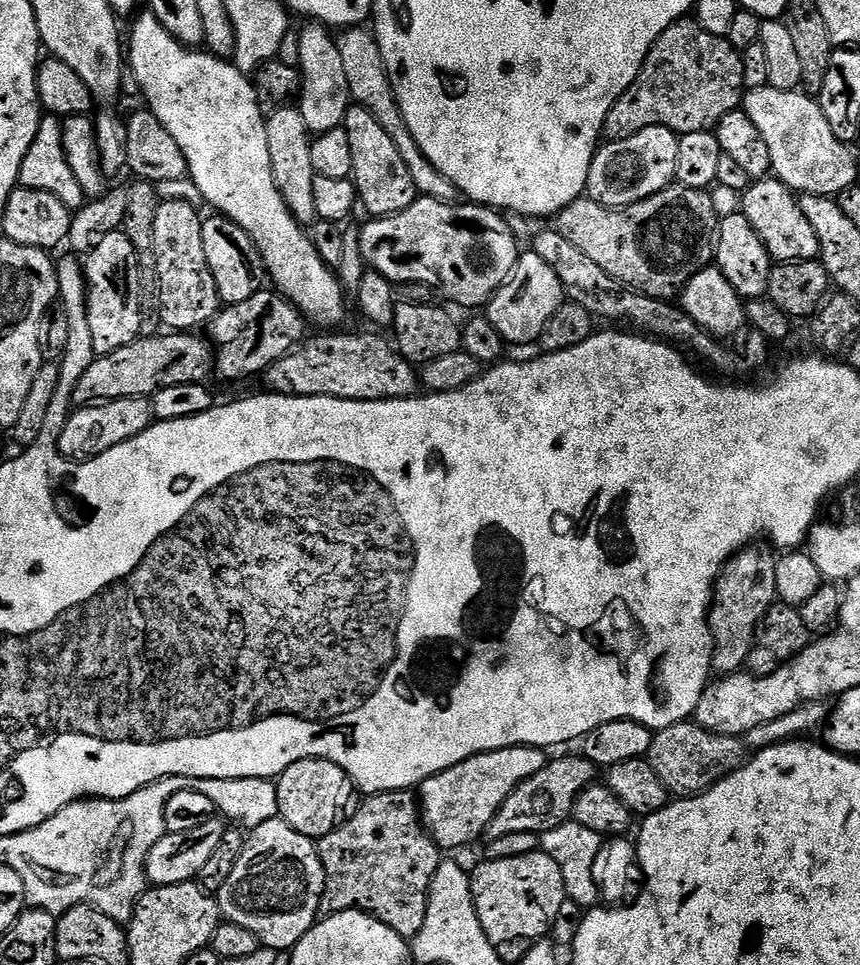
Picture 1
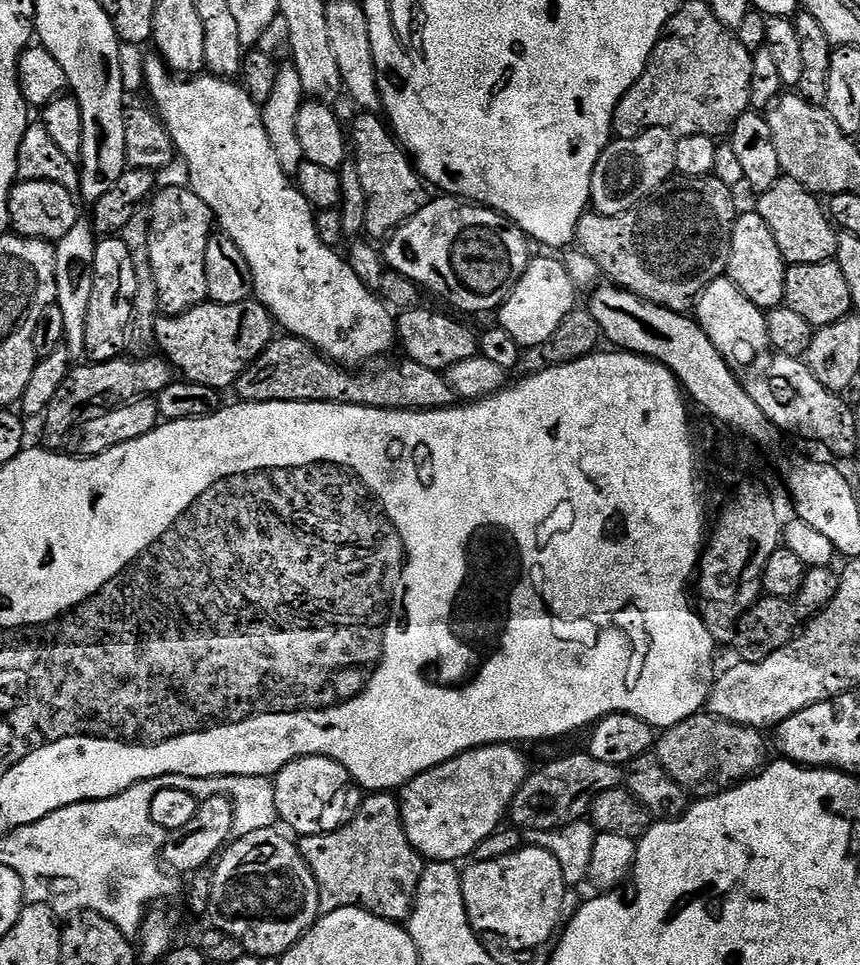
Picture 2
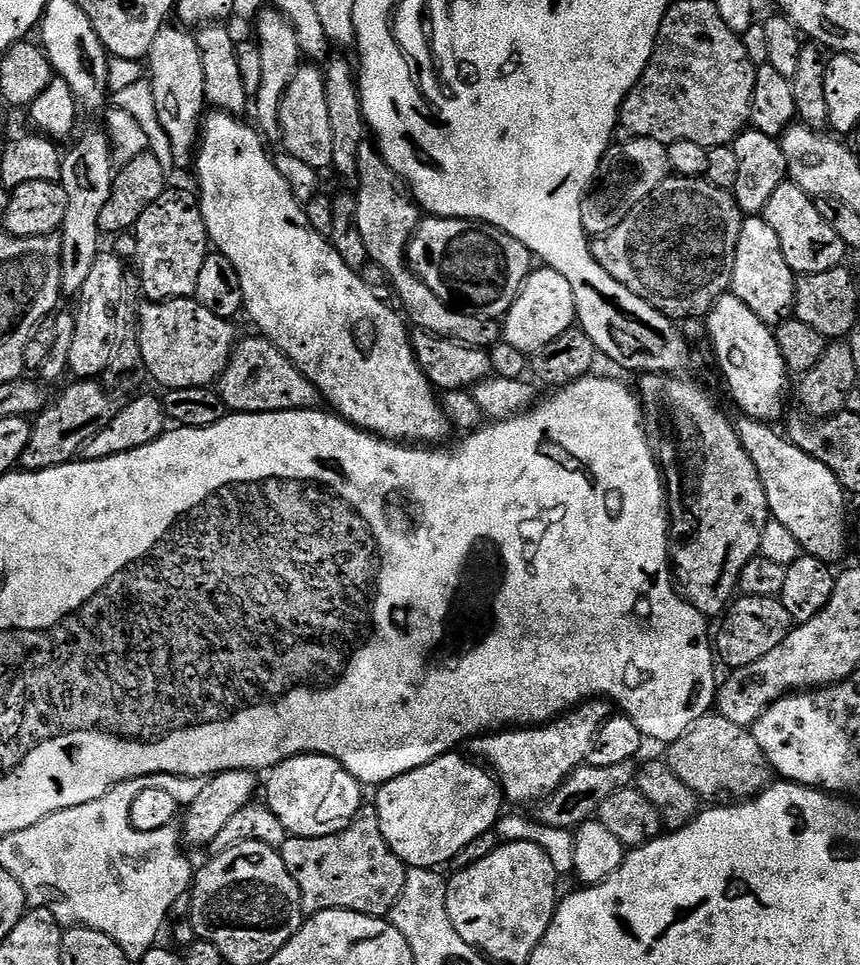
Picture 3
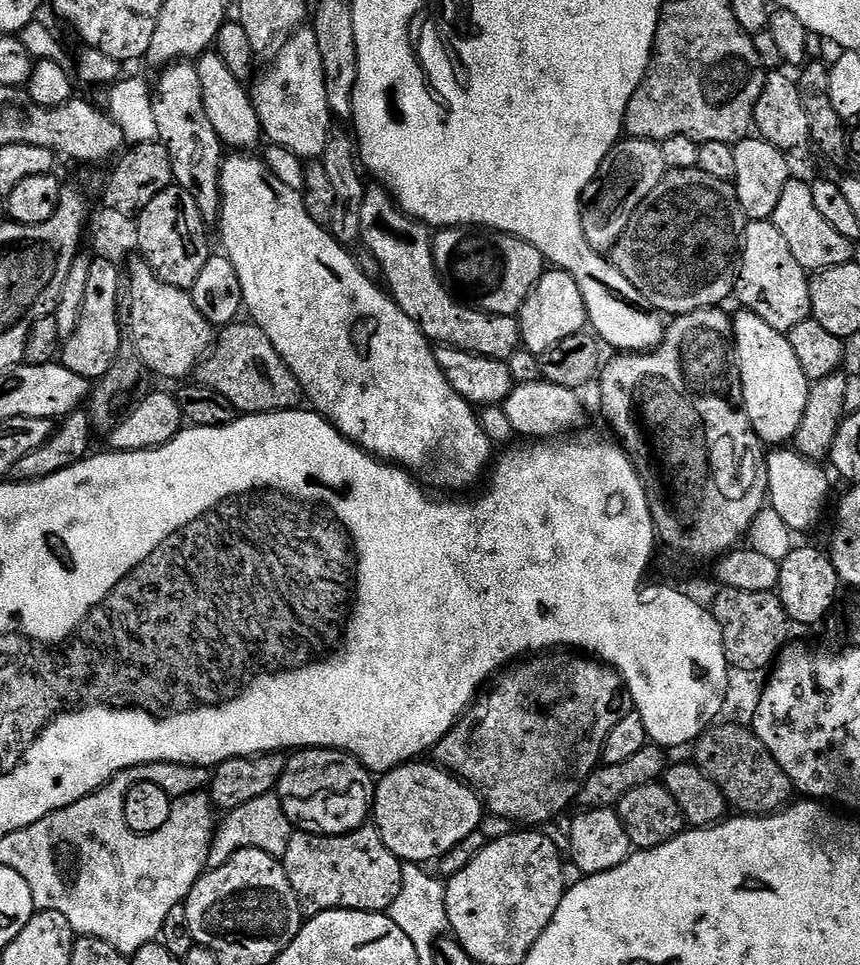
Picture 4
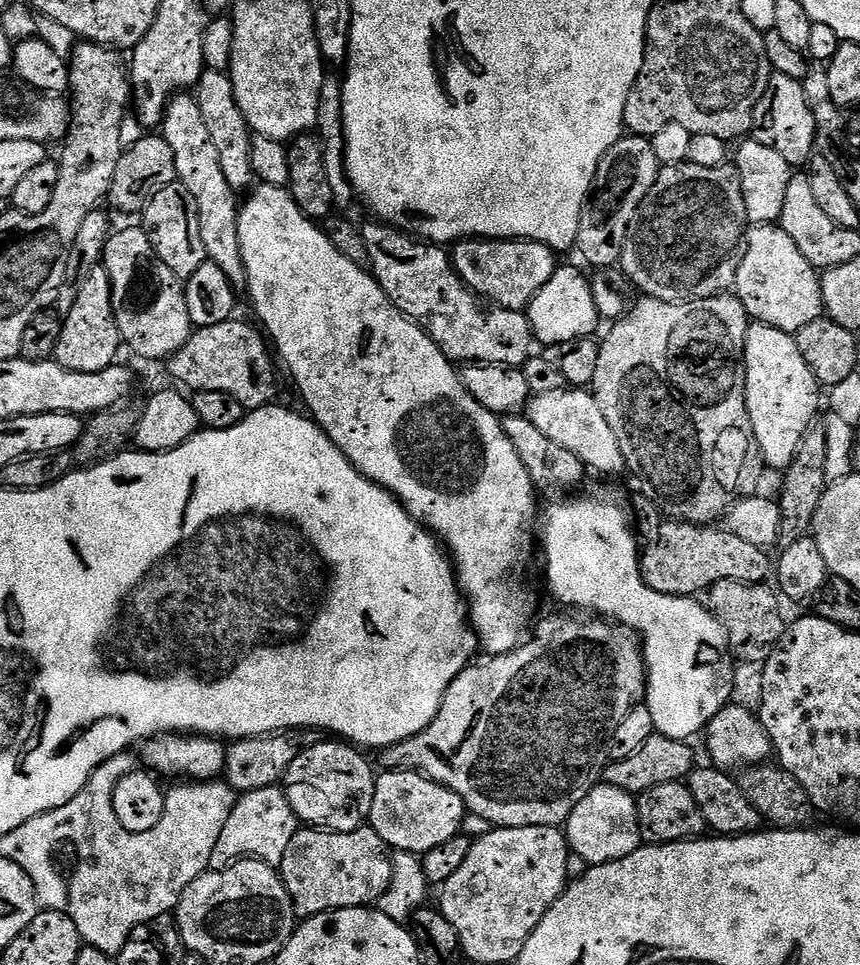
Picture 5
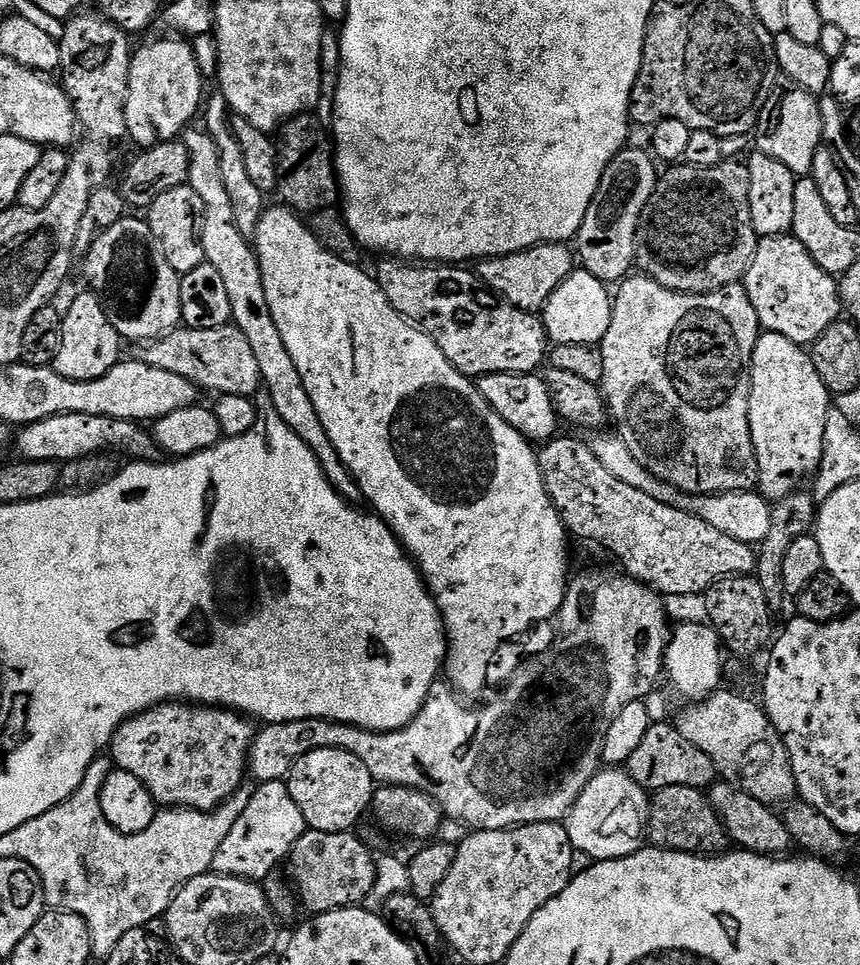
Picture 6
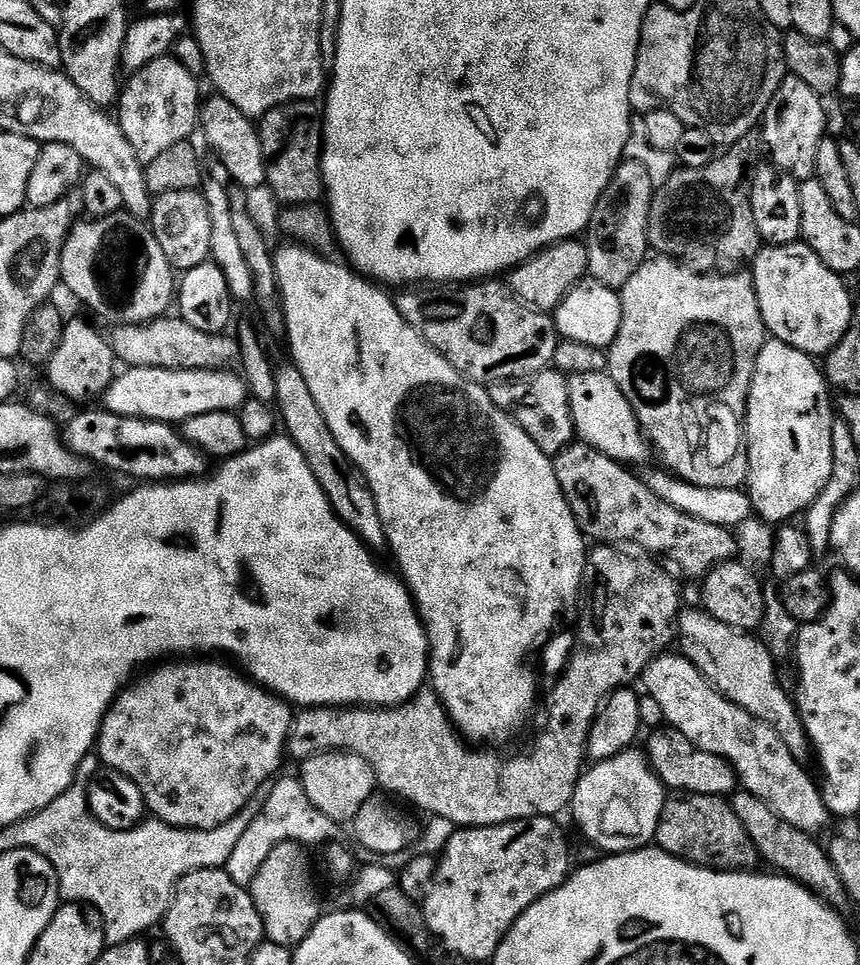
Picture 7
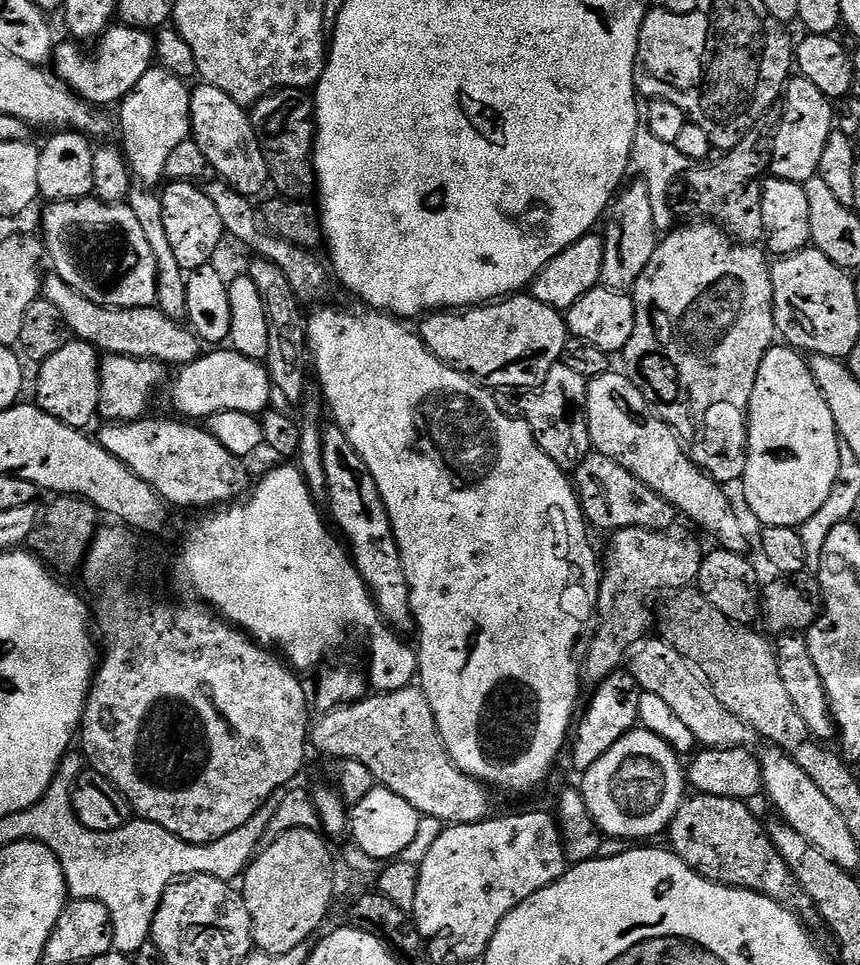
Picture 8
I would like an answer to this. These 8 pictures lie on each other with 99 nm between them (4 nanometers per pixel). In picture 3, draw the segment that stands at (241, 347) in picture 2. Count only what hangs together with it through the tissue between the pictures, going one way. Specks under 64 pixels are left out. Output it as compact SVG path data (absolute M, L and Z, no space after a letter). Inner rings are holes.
M164 298L159 302L141 307L138 312L143 367L164 390L215 385L238 343L233 321L196 298Z

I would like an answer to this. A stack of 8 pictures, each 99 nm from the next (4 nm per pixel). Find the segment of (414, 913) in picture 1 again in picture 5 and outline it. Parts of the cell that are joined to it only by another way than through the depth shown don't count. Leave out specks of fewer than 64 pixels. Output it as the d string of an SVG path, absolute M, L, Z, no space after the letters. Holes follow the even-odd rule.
M304 826L291 839L278 871L296 907L297 917L307 918L343 908L375 905L391 884L392 857L388 845L372 827L361 826L352 832L325 832Z

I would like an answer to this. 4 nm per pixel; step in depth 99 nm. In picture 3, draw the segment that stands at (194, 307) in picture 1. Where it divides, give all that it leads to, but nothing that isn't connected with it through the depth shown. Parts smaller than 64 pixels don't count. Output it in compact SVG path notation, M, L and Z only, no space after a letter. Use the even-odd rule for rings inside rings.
M165 187L164 192L138 218L134 229L136 256L144 276L164 298L188 298L198 286L202 266L210 251L210 237L197 193Z

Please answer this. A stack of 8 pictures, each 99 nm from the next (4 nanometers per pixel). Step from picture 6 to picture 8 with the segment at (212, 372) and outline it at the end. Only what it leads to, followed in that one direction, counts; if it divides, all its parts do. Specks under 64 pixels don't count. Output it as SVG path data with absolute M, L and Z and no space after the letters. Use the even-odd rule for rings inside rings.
M48 274L42 280L42 298L51 302L62 313L64 325L75 339L93 344L96 351L110 356L129 356L139 360L155 360L157 364L165 366L183 366L192 364L202 354L201 341L196 339L195 332L175 322L159 307L131 308L118 310L117 308L103 308L90 298L78 294L62 278L55 274Z

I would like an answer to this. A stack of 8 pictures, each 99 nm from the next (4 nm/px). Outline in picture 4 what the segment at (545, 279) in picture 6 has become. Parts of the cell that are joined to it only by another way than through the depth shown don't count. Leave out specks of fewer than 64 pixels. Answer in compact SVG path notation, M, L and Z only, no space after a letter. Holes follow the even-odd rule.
M479 226L439 229L432 253L436 270L449 289L495 316L516 316L546 271L544 255L534 245L509 232L493 232Z

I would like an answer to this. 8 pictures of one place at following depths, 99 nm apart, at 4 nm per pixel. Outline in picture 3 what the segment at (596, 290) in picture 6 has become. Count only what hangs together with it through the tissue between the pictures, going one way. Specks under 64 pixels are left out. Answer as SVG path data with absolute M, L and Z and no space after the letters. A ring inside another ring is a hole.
M540 266L528 275L518 298L503 317L502 336L525 354L536 354L546 342L554 342L558 334L566 334L577 320L574 286L558 268Z

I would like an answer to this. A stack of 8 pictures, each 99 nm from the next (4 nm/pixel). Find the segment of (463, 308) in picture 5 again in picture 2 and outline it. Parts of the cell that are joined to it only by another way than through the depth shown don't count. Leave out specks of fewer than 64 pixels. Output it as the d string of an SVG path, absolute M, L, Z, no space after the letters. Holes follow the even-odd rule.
M362 113L352 128L350 126L350 140L354 145L354 160L358 166L359 178L362 179L362 190L366 190L364 227L367 235L387 237L397 228L401 228L405 220L409 220L425 207L428 201L425 181L396 139L391 127L382 118L380 120L374 114Z

